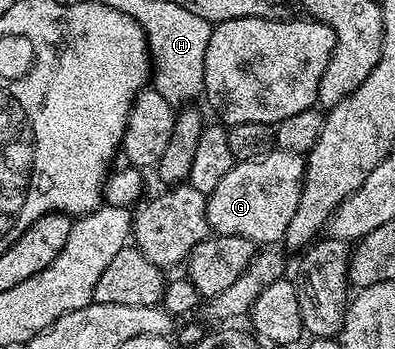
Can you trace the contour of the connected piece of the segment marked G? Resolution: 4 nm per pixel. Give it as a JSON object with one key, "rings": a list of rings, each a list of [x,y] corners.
{"rings":[[[274,149],[255,161],[234,162],[227,177],[223,177],[223,181],[219,181],[219,185],[215,185],[213,192],[207,196],[205,222],[218,236],[243,237],[255,245],[280,244],[287,233],[287,225],[291,225],[291,217],[295,217],[295,209],[299,209],[299,197],[304,184],[305,159],[295,153]]]}

